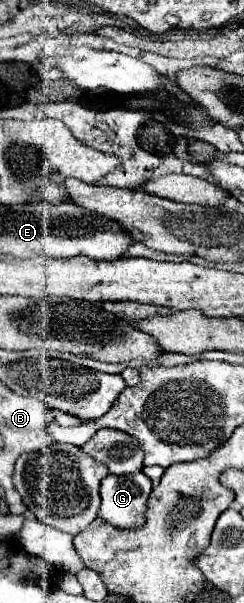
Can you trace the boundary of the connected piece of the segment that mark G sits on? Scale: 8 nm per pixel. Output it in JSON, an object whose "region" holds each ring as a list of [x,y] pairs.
{"region":[[[136,472],[136,474],[126,474],[126,476],[116,476],[116,474],[108,474],[102,480],[100,486],[100,496],[102,496],[102,504],[100,504],[100,512],[98,516],[116,526],[116,528],[138,528],[144,524],[146,520],[146,510],[148,510],[148,496],[152,492],[152,480],[144,474],[144,472]]]}

